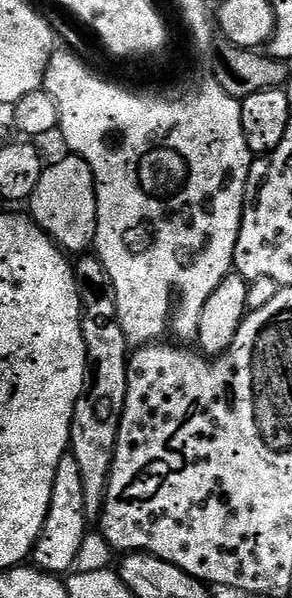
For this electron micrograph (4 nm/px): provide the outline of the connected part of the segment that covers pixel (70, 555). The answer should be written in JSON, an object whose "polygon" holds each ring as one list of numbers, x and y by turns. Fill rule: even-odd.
{"polygon":[[65,455,58,463,54,475,54,487,50,499,50,511,42,527,42,535,32,549,31,564,44,573,68,575,73,572,76,560,80,557,80,548,84,545,84,532,90,528,90,522,84,515,84,495,82,493,82,471,70,455]]}

